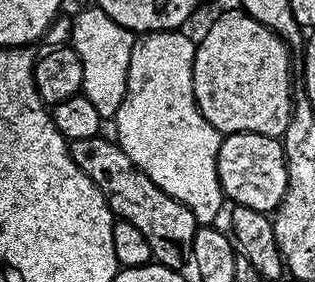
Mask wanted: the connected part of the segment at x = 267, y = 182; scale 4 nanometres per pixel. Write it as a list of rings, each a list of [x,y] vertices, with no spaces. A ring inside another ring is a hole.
[[[234,131],[225,134],[218,149],[218,181],[235,206],[265,213],[275,212],[286,193],[286,157],[280,139],[262,133]]]

